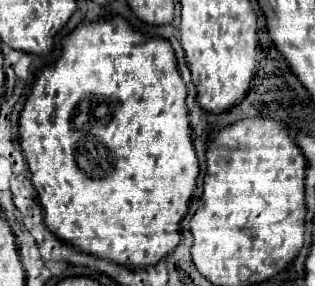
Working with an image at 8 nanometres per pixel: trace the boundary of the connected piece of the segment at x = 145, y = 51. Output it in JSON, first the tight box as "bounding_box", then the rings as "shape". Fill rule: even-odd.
{"bounding_box":[19,16,199,268],"shape":[[[123,16],[79,24],[71,34],[65,36],[61,44],[61,56],[37,74],[31,94],[19,114],[19,144],[25,152],[29,172],[33,174],[33,186],[37,190],[39,204],[45,208],[45,224],[57,238],[63,238],[65,242],[71,242],[79,250],[91,252],[99,258],[125,264],[125,266],[141,266],[141,268],[157,264],[179,244],[181,240],[179,222],[187,214],[187,206],[193,196],[197,174],[199,174],[199,160],[193,150],[185,98],[187,98],[187,88],[179,76],[177,60],[169,40],[149,38],[139,30],[133,30],[133,26]]]}

